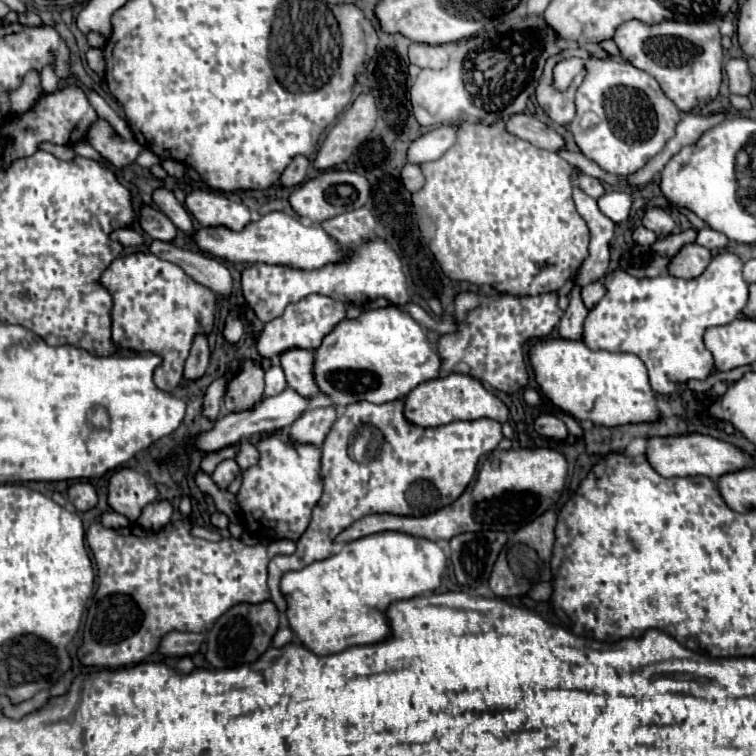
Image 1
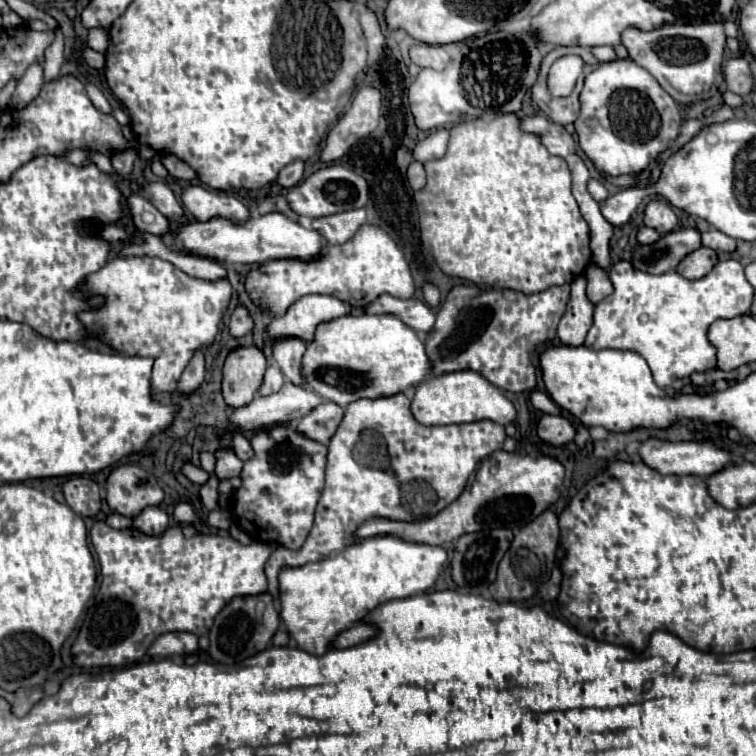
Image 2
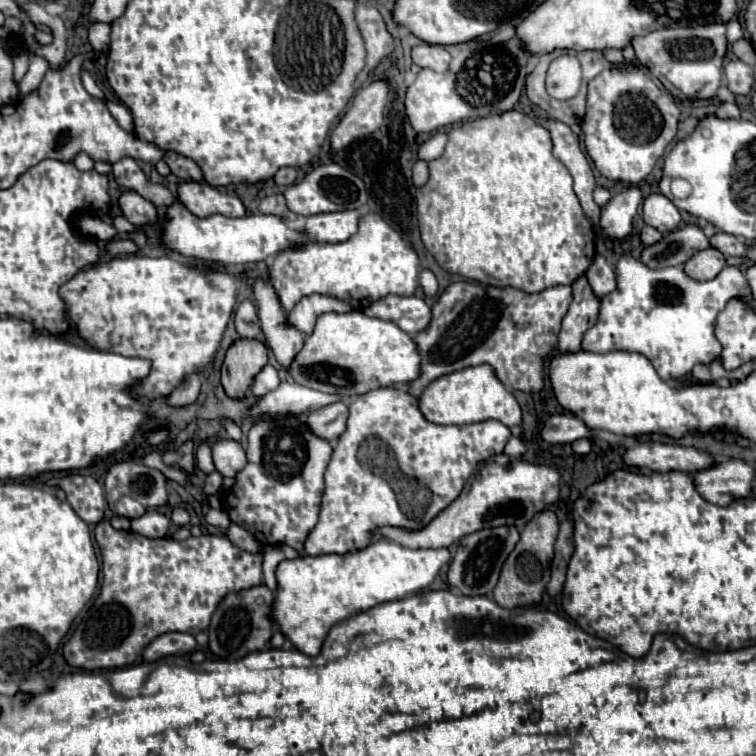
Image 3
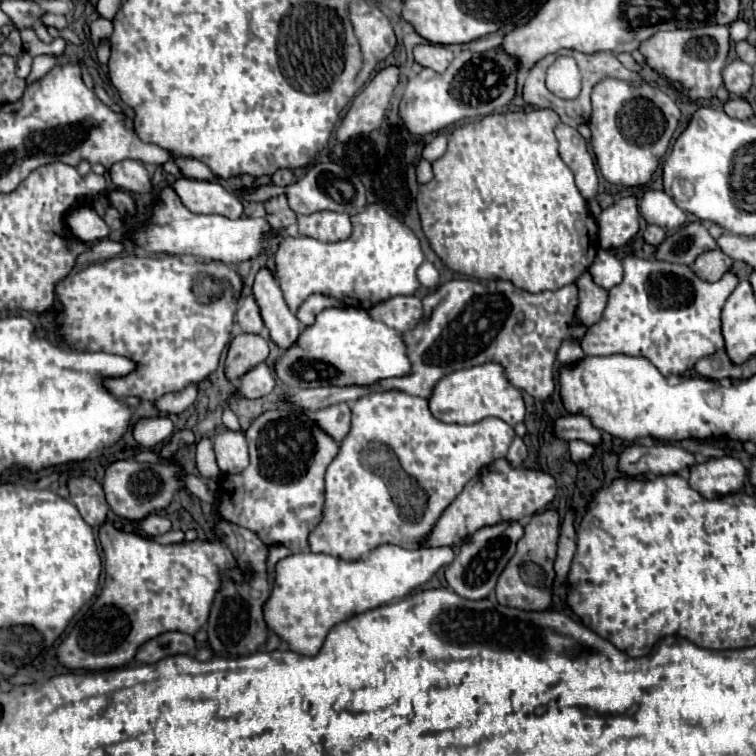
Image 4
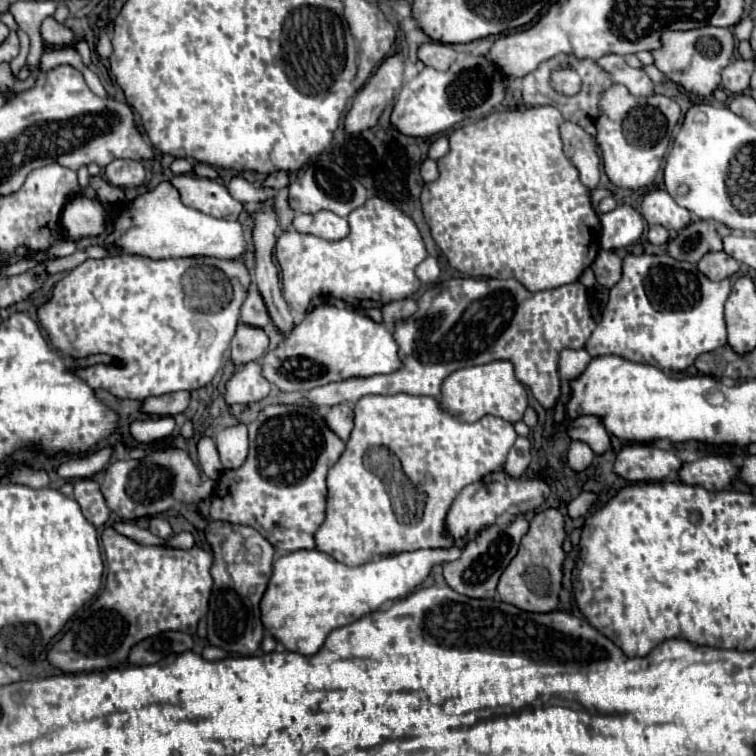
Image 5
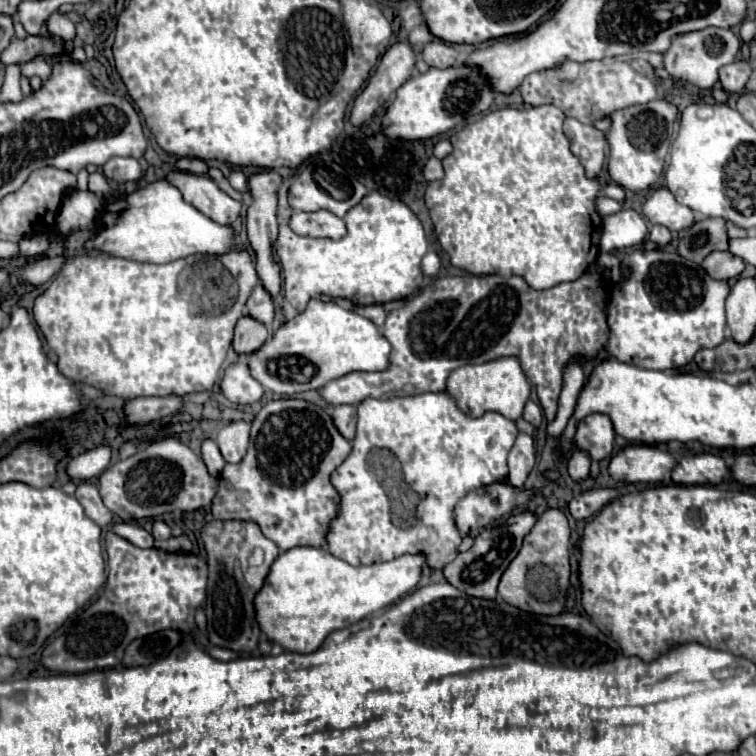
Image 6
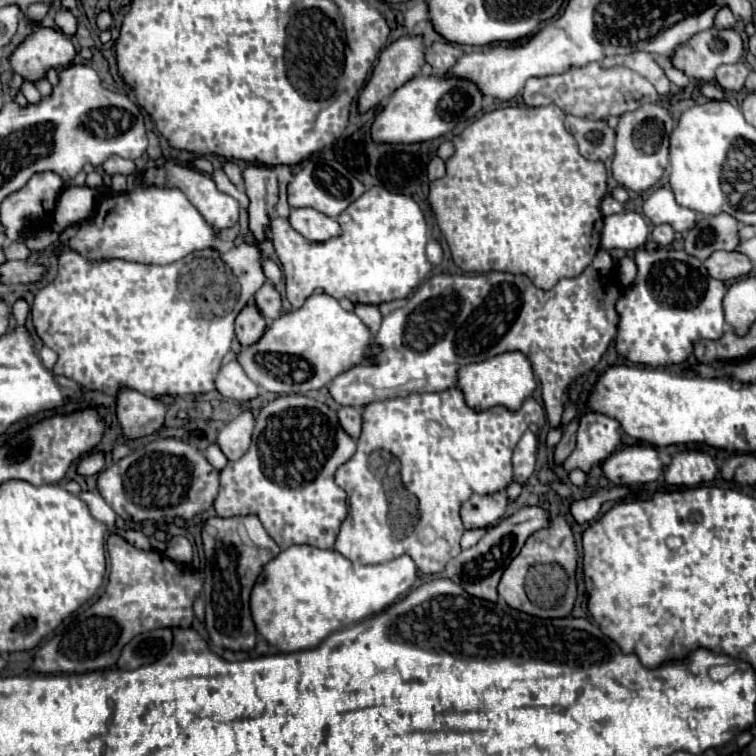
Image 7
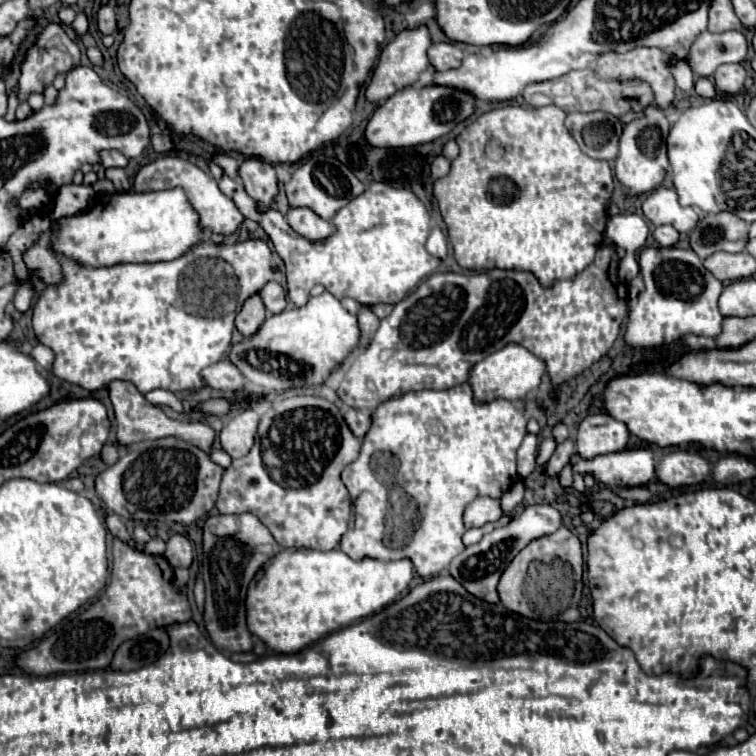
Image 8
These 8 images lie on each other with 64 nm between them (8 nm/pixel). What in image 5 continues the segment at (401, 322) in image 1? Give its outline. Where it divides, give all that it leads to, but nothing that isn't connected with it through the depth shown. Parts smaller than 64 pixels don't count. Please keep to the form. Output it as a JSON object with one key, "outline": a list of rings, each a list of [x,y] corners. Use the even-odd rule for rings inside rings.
{"outline":[[[332,304],[318,306],[306,314],[302,324],[284,338],[284,344],[262,358],[264,378],[282,392],[306,392],[330,382],[392,374],[400,368],[402,360],[398,356],[398,344],[384,324],[374,322],[358,310],[336,308]]]}

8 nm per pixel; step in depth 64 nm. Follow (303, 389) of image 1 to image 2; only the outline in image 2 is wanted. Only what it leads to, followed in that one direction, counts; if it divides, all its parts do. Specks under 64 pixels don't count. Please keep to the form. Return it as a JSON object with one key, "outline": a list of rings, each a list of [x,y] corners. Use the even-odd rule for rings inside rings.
{"outline":[[[288,338],[288,342],[276,342],[272,348],[272,354],[284,372],[286,380],[300,386],[304,384],[304,372],[302,372],[302,356],[306,352],[306,342],[300,342],[298,338]]]}

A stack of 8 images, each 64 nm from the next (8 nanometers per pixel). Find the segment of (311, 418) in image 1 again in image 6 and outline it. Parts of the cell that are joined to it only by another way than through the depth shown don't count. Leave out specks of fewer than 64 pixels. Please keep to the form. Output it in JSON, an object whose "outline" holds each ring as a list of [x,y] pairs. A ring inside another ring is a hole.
{"outline":[[[334,406],[332,422],[346,440],[352,440],[356,432],[356,406]]]}

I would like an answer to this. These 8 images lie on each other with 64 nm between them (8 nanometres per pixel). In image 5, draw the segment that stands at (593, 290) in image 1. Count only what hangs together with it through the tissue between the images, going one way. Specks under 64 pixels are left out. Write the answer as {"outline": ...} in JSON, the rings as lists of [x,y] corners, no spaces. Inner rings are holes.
{"outline":[[[600,250],[592,264],[592,270],[604,288],[612,288],[622,278],[622,260],[614,252]]]}

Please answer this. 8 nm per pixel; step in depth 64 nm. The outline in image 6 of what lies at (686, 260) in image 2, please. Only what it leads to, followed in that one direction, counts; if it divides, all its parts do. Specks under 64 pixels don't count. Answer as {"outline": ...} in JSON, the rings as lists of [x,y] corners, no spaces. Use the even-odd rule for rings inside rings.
{"outline":[[[730,252],[708,254],[708,258],[704,258],[704,262],[702,262],[702,268],[714,280],[730,280],[730,278],[738,276],[744,270],[744,266],[746,266],[744,260],[732,256]]]}

